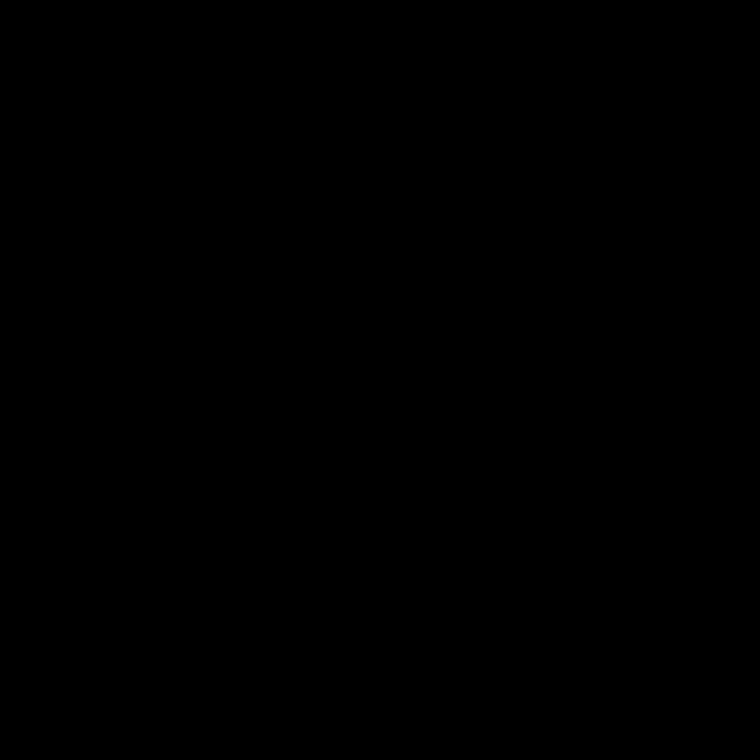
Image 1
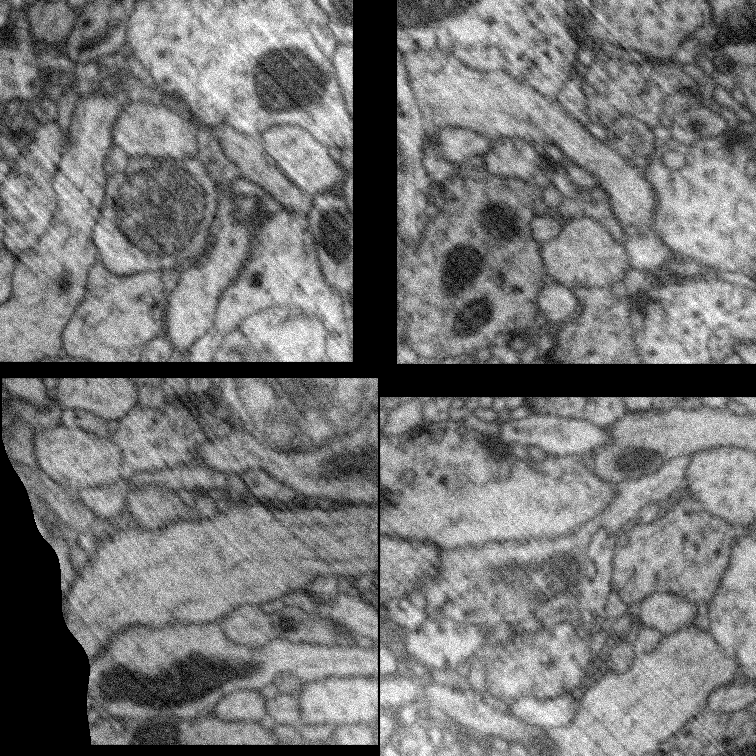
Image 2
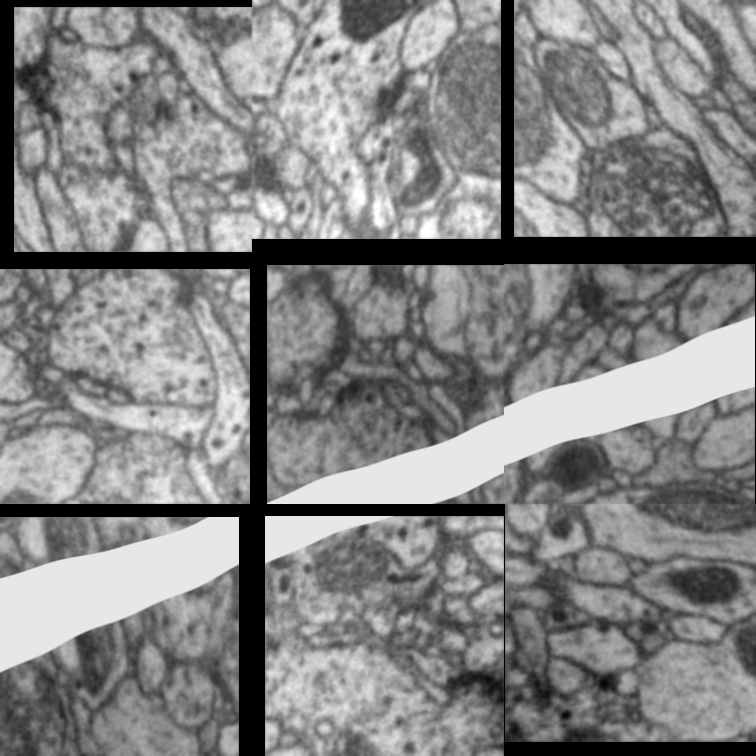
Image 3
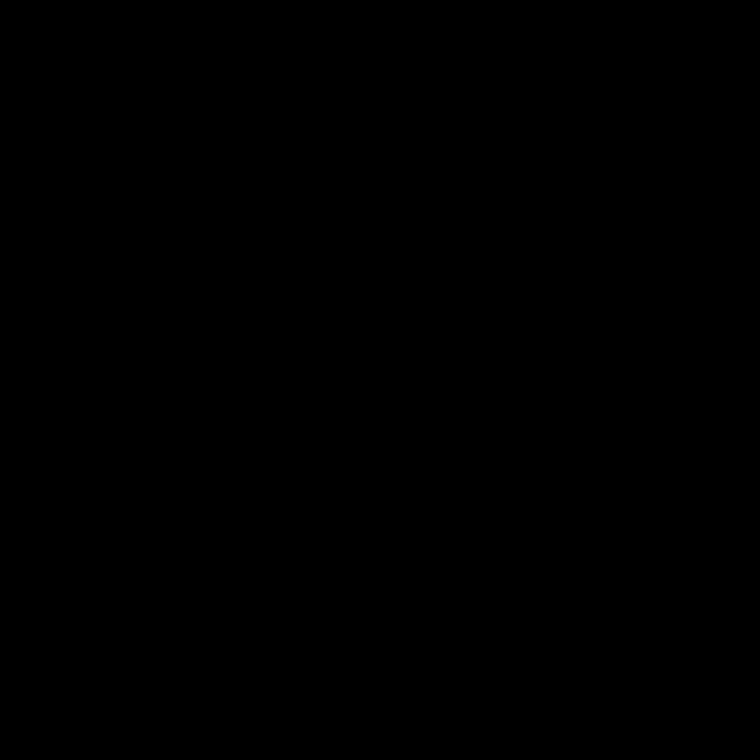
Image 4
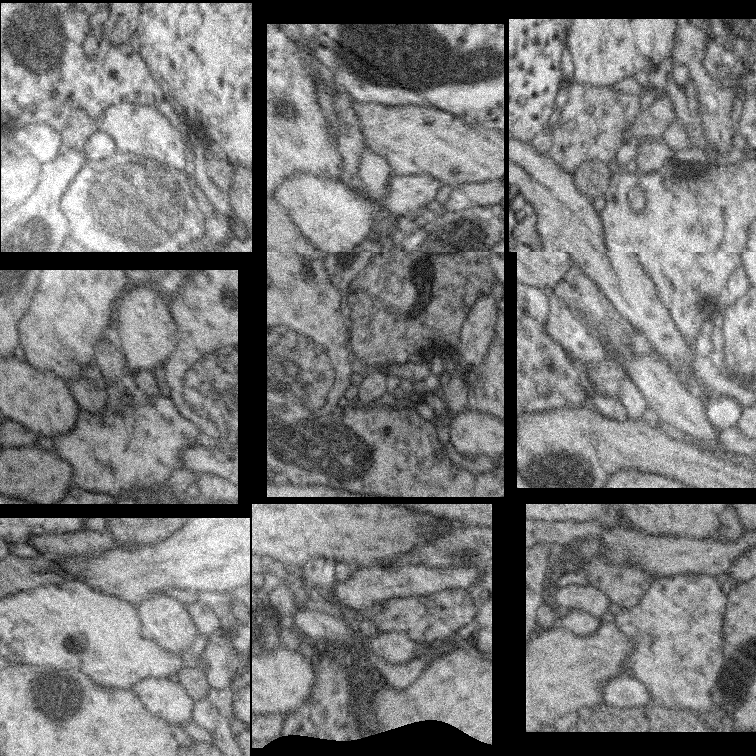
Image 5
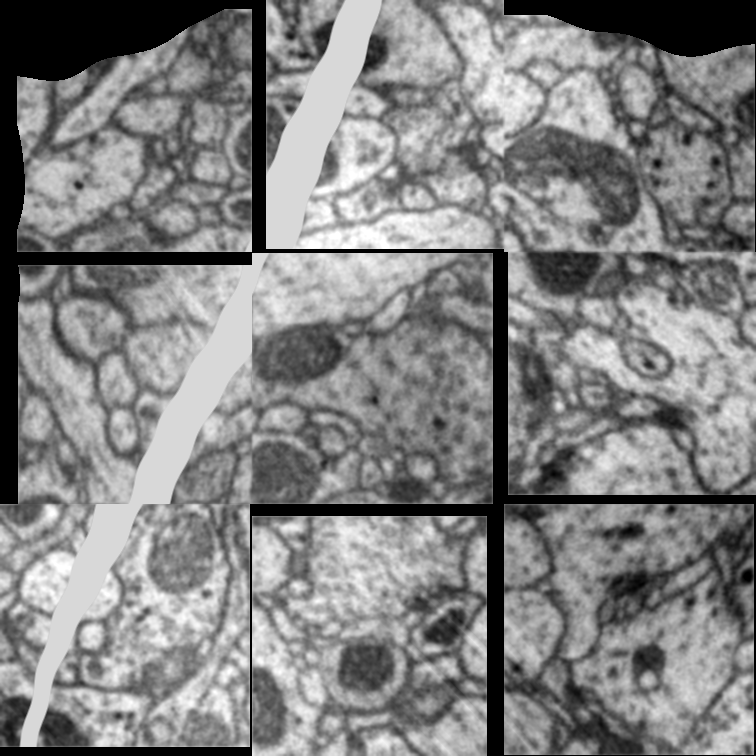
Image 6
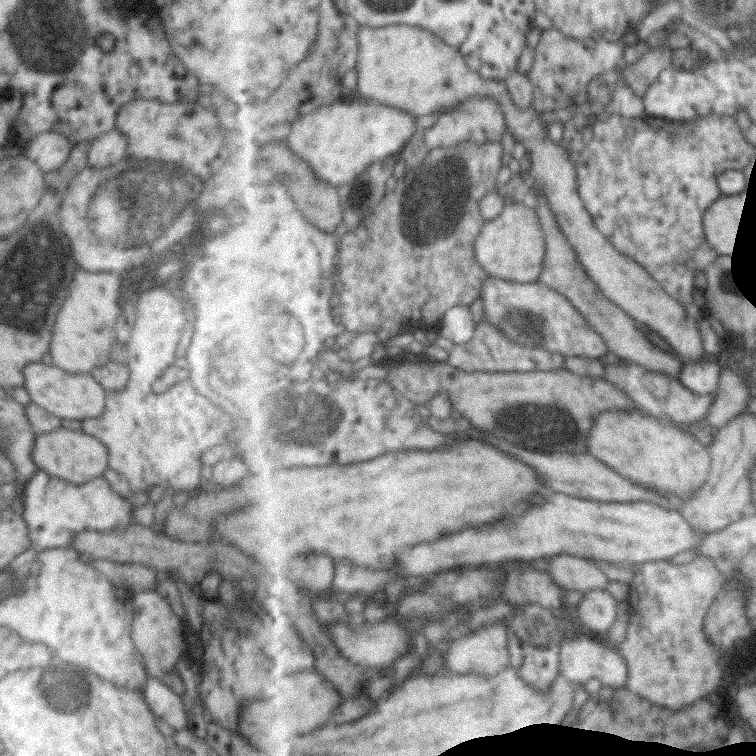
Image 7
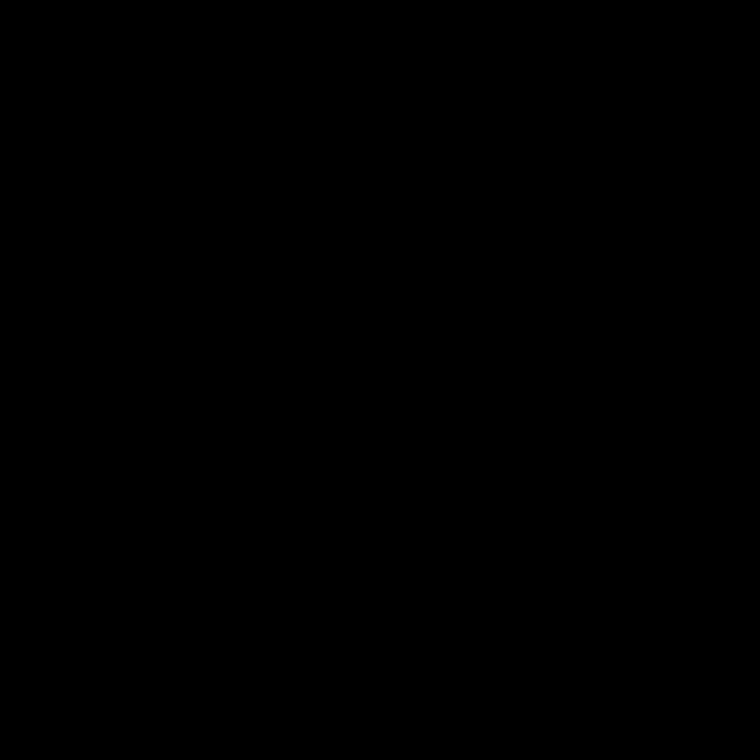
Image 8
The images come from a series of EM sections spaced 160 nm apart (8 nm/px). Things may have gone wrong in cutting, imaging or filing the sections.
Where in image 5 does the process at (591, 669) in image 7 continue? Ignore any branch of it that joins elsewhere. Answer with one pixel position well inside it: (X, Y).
(631, 692)

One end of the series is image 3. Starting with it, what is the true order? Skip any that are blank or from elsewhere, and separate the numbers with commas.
3, 2, 5, 7, 6

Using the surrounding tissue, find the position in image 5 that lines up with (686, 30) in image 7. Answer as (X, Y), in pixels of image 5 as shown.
(706, 51)

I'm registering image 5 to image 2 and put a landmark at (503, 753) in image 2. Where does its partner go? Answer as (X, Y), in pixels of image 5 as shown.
(388, 693)

